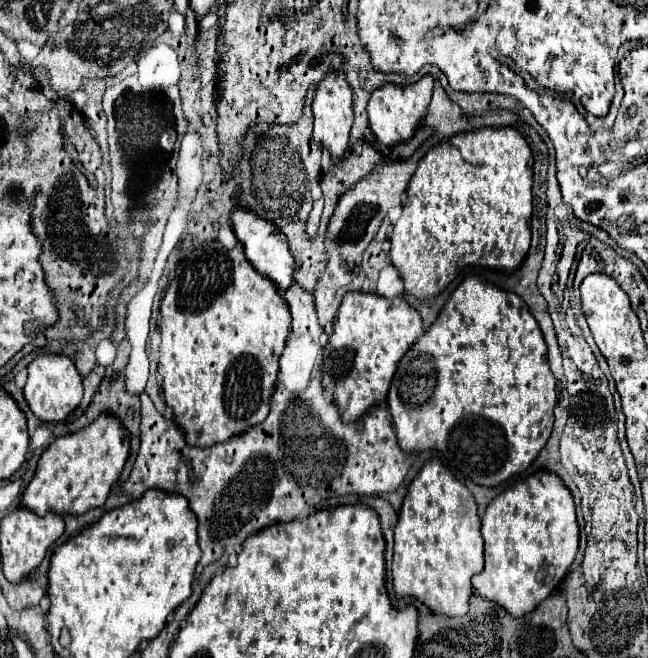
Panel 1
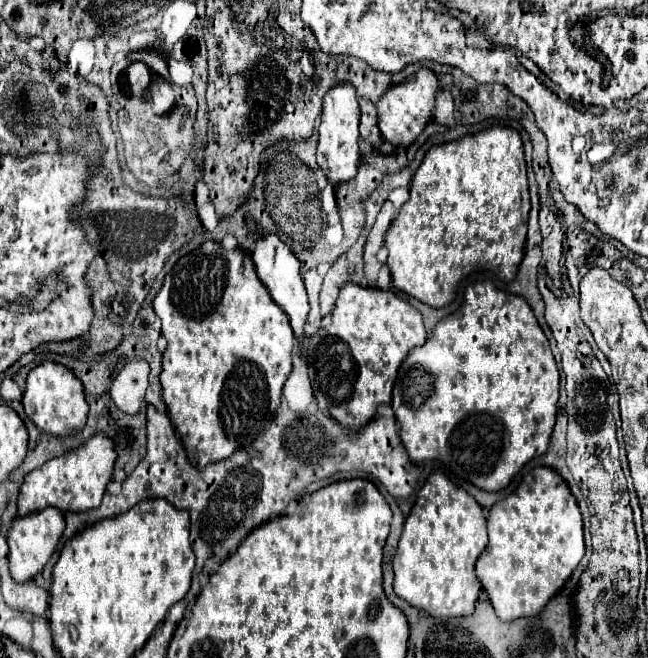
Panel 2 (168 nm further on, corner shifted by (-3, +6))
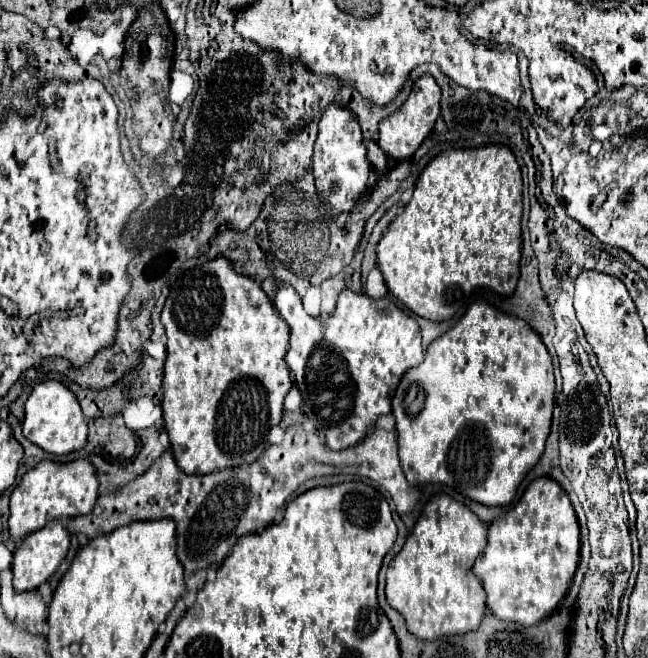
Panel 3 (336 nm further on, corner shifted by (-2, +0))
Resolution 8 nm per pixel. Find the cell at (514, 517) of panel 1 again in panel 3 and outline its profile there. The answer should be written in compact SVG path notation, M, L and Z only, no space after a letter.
M536 478L526 492L522 494L520 502L498 516L488 526L488 546L482 556L476 560L472 572L484 582L486 590L486 604L494 616L506 622L518 622L522 626L532 626L542 618L550 616L558 602L564 598L570 580L576 572L580 560L580 526L576 512L568 494L560 488L556 480L550 478Z

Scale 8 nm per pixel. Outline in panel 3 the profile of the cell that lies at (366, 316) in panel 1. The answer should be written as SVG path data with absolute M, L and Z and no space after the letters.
M276 280L274 284L274 306L290 326L290 350L286 354L286 364L292 370L294 382L302 392L304 414L320 432L324 432L330 450L344 450L356 446L382 414L390 414L390 402L402 374L422 362L424 354L420 344L418 322L406 312L402 312L388 296L374 300L362 292L358 294L352 290L342 292L334 314L330 314L326 322L320 322L306 314L302 298L288 282Z

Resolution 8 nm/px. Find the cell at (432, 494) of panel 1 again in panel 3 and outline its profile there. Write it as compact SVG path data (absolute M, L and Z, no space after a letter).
M446 494L432 498L424 506L418 522L414 524L414 530L408 534L406 544L390 562L386 574L386 600L406 618L408 630L420 640L466 634L480 626L486 612L486 592L484 584L472 574L472 564L478 554L486 548L486 532L486 524L480 522L478 516L466 504L456 502Z

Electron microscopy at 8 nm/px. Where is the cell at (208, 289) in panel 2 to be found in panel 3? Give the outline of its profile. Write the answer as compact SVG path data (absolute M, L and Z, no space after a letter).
M216 256L192 270L186 270L172 286L160 314L168 336L168 356L162 380L164 428L170 436L170 450L186 474L204 476L222 468L236 468L254 462L268 446L270 428L280 424L282 400L292 388L286 368L288 326L268 300L256 280L236 272L228 258Z

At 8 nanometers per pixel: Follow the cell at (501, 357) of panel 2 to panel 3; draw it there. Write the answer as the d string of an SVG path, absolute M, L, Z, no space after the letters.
M476 300L454 328L428 346L424 362L402 376L392 398L406 480L410 484L442 482L484 506L506 506L544 452L552 426L554 388L552 358L538 334L518 316Z

